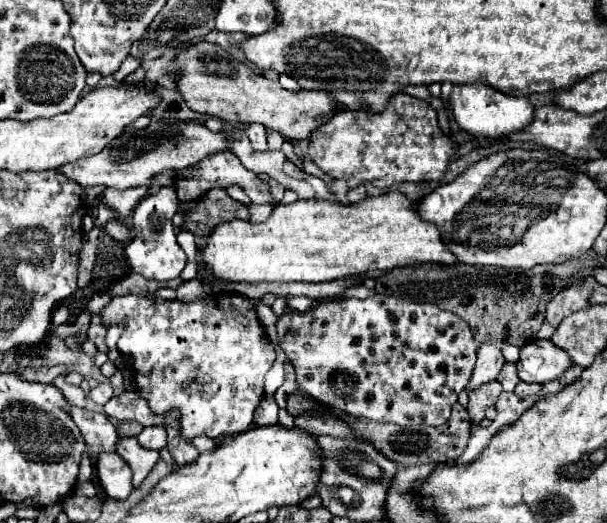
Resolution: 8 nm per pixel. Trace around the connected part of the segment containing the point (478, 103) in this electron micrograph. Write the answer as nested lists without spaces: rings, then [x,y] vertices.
[[[481,82],[457,84],[451,92],[451,102],[453,102],[455,122],[469,134],[477,138],[487,138],[487,140],[509,138],[513,132],[525,130],[531,124],[531,118],[535,114],[535,106],[531,104],[529,96],[509,96]]]

